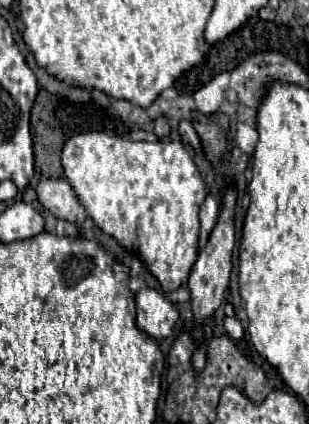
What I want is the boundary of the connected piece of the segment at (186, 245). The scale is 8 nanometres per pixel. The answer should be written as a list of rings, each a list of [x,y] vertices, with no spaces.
[[[97,131],[79,133],[65,141],[61,163],[93,223],[123,247],[137,249],[165,293],[185,283],[197,259],[199,209],[207,189],[179,141],[125,141]]]

